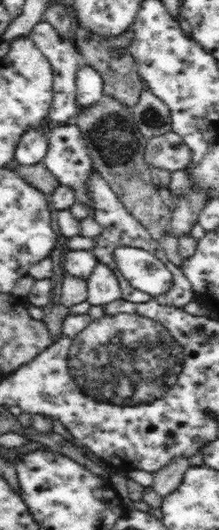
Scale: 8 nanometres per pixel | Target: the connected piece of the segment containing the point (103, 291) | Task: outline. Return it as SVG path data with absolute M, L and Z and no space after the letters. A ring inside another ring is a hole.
M96 263L87 280L87 301L91 306L102 306L121 298L118 279L103 263Z

